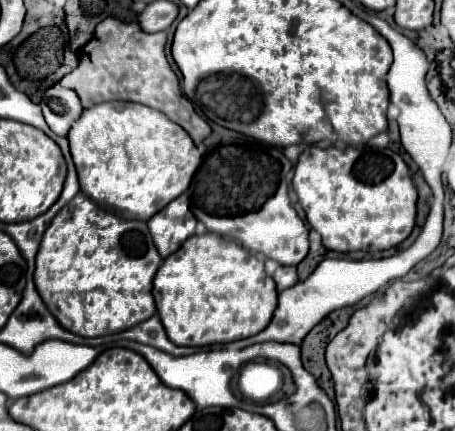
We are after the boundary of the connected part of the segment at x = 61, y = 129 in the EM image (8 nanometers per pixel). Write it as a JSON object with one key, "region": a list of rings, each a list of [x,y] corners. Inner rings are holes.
{"region":[[[60,85],[50,87],[42,97],[42,111],[48,127],[58,135],[68,135],[72,123],[82,115],[84,107],[72,89],[62,89]]]}

